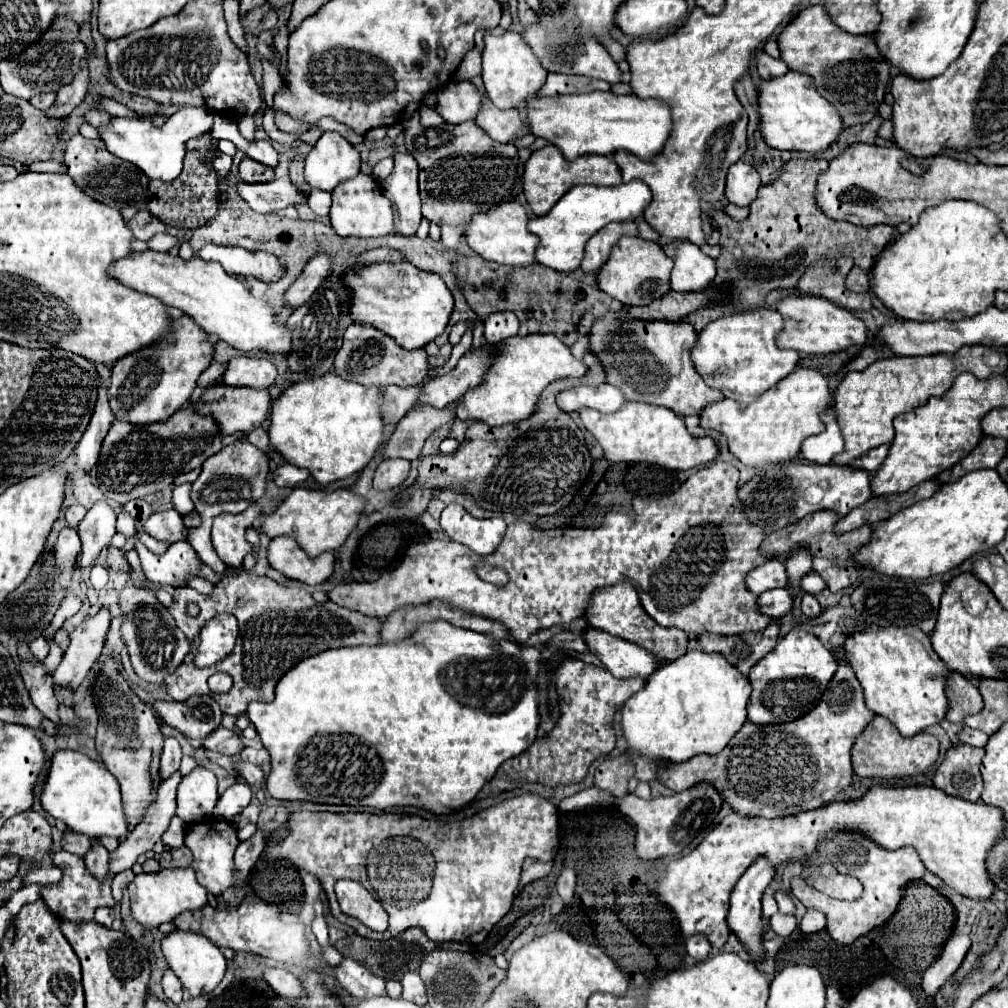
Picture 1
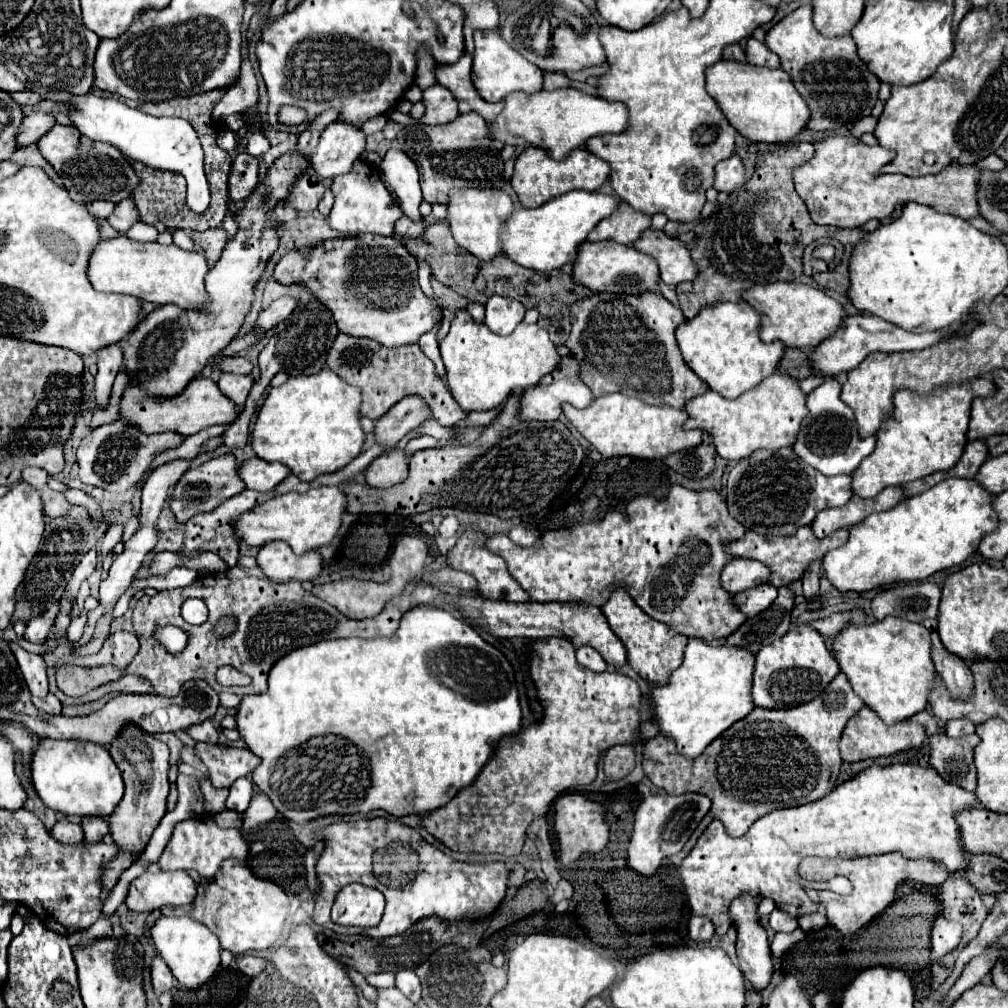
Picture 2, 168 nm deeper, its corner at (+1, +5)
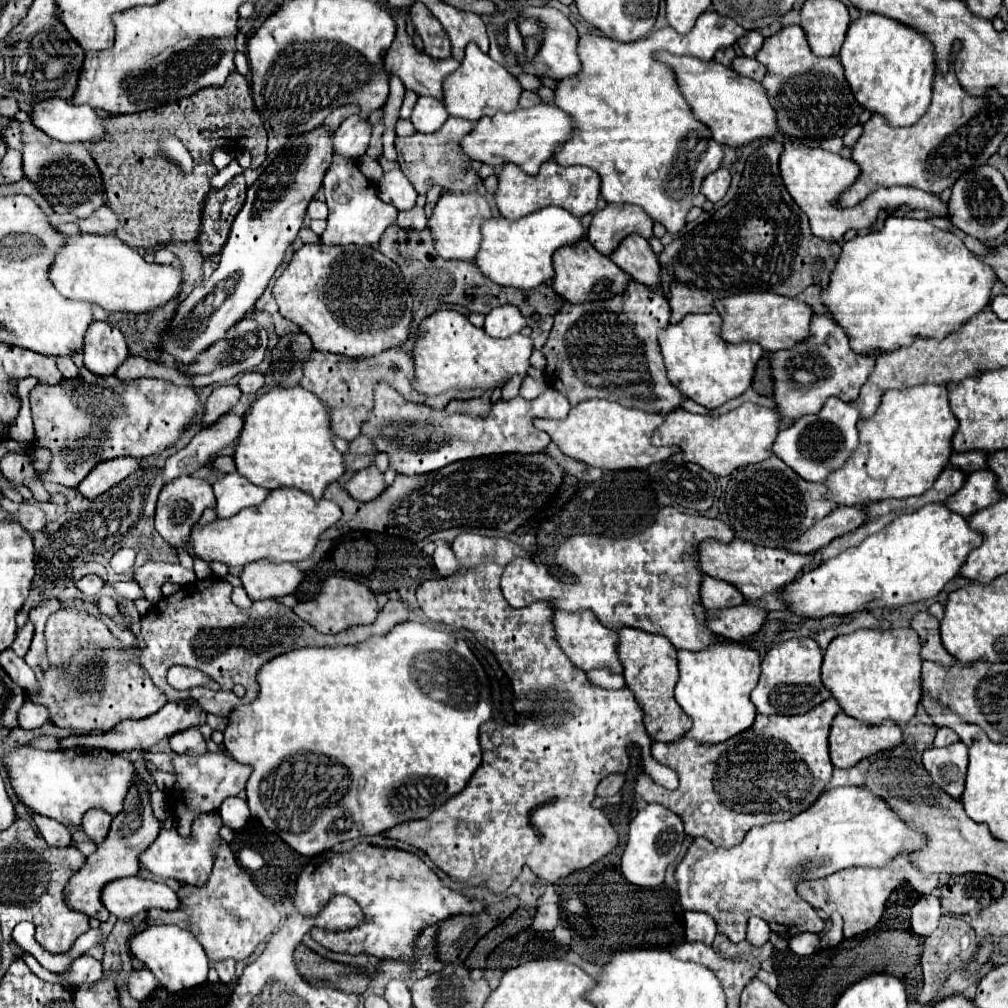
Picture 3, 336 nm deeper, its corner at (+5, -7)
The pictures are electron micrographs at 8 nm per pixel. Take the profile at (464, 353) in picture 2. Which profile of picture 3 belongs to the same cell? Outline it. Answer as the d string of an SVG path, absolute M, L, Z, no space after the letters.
M437 311L421 323L423 337L417 341L413 349L415 359L415 381L413 387L423 397L439 397L445 391L467 391L479 389L481 395L493 395L503 383L513 377L527 377L527 369L531 367L531 351L533 341L521 333L509 339L493 339L487 337L481 327L475 327L467 321L465 315L457 311Z

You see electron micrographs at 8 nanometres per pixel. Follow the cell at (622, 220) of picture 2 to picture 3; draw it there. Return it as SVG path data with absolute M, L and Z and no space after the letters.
M607 205L597 211L587 231L587 241L603 255L611 255L627 235L653 235L653 221L637 205Z

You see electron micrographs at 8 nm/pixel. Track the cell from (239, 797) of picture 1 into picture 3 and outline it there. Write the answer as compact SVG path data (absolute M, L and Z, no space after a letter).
M227 797L223 801L223 805L219 807L219 815L223 819L223 825L227 825L233 831L239 831L241 827L245 827L245 823L249 821L249 807L247 801L243 797Z

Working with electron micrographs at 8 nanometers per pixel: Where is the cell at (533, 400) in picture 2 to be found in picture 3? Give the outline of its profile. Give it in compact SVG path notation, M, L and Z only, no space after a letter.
M379 383L375 387L375 407L371 419L363 425L363 435L369 435L379 451L389 453L391 467L403 475L431 473L453 461L487 457L499 453L537 453L549 445L549 435L535 429L535 419L563 419L571 409L567 397L557 389L543 391L537 399L527 401L515 397L509 401L495 401L487 417L447 415L445 411L429 409L425 403L405 401L395 389Z

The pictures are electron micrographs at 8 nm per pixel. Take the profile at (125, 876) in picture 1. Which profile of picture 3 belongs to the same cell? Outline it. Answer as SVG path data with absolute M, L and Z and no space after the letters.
M28 952L23 954L23 960L40 979L50 983L61 983L67 987L79 987L79 985L85 985L85 983L99 981L103 977L101 961L97 961L91 955L81 955L81 957L73 959L69 969L63 975L52 973L43 968Z

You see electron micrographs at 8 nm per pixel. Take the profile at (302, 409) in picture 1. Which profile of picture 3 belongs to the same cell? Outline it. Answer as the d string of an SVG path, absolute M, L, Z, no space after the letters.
M279 389L261 395L249 407L245 425L235 449L237 471L251 483L265 489L293 487L321 499L327 485L345 473L343 453L333 445L331 411L315 393L303 389Z

